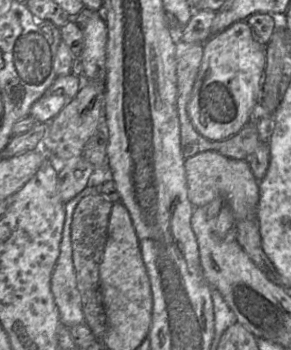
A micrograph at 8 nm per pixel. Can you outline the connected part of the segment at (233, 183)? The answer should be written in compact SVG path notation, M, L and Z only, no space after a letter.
M205 151L185 159L188 198L194 207L204 207L216 198L222 198L232 210L236 221L257 216L259 184L248 160L238 160L214 151Z

